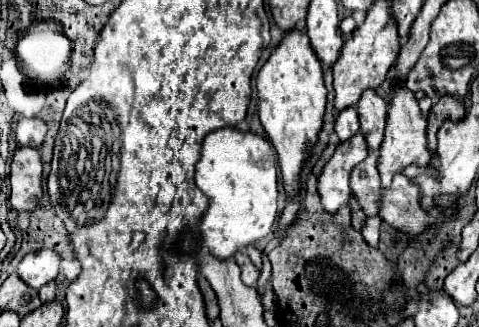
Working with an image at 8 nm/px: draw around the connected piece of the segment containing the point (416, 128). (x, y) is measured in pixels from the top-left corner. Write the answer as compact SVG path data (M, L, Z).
M394 83L392 99L388 105L388 117L386 117L386 133L384 133L384 141L380 145L380 157L378 157L378 171L382 177L382 185L390 185L392 175L396 171L402 171L402 167L406 165L426 167L430 159L432 159L432 153L426 147L426 117L418 107L414 91L410 91L404 83Z

